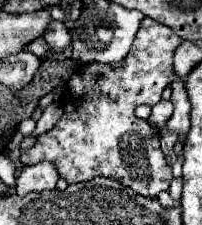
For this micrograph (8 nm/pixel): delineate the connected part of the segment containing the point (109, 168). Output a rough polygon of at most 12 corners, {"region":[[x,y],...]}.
{"region":[[145,18],[121,68],[71,76],[63,118],[21,162],[149,198],[173,176],[157,104],[181,38]]}

